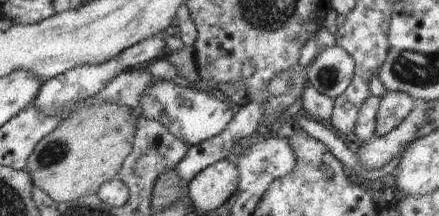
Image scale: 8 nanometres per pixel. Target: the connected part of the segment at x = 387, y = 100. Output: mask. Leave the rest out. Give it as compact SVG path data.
M388 92L381 97L372 139L390 133L413 110L416 100L404 92Z

